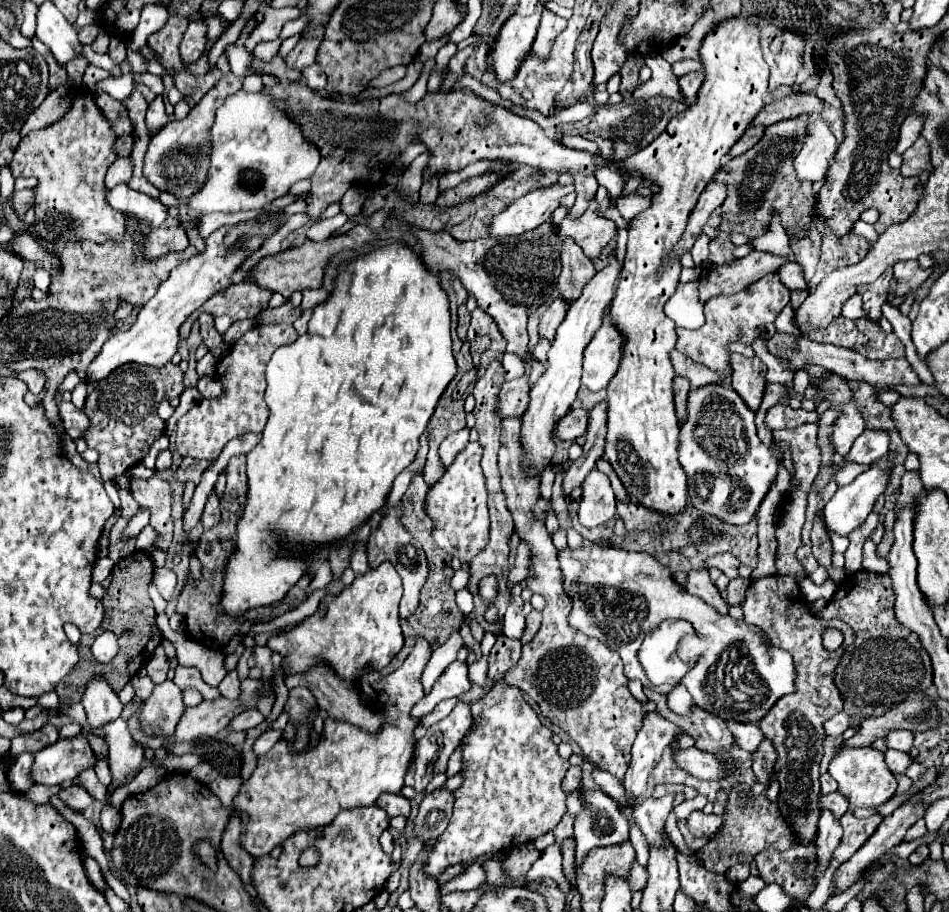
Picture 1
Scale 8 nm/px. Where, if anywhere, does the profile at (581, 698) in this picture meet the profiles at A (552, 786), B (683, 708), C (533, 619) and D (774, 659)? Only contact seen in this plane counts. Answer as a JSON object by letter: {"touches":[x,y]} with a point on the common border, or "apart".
{"A":{"touches":[513,685]},"B":"apart","C":{"touches":[531,640]},"D":{"touches":[580,630]}}

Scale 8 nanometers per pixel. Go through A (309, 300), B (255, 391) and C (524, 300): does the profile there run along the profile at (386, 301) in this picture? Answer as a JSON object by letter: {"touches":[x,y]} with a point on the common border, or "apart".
{"A":{"touches":[322,300]},"B":{"touches":[266,381]},"C":{"touches":[424,260]}}

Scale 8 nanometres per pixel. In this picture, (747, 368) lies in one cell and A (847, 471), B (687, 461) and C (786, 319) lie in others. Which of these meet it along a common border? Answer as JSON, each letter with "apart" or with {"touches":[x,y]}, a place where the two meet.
{"A":"apart","B":{"touches":[742,400]},"C":"apart"}

